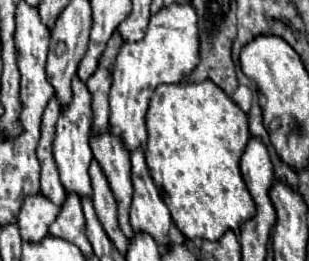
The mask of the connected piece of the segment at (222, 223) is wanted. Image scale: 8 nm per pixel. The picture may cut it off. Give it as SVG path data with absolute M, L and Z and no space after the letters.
M211 80L199 84L161 84L153 92L147 112L145 160L175 226L185 238L203 238L213 242L219 240L227 230L233 230L240 238L241 224L255 216L255 202L239 170L239 160L249 138L251 134L247 128L247 114Z

